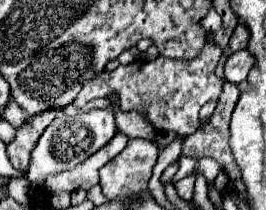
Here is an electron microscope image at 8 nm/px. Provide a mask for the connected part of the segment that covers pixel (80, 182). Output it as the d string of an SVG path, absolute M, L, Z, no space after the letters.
M115 133L113 141L109 141L109 145L105 145L105 149L99 149L97 155L89 157L89 161L85 159L85 163L77 165L75 169L71 171L65 171L65 173L57 173L57 175L49 175L45 185L51 189L51 191L77 191L77 189L83 189L83 191L89 191L93 185L99 183L99 175L97 171L107 163L111 161L113 157L117 157L125 145L127 145L129 137L123 135L123 133Z

